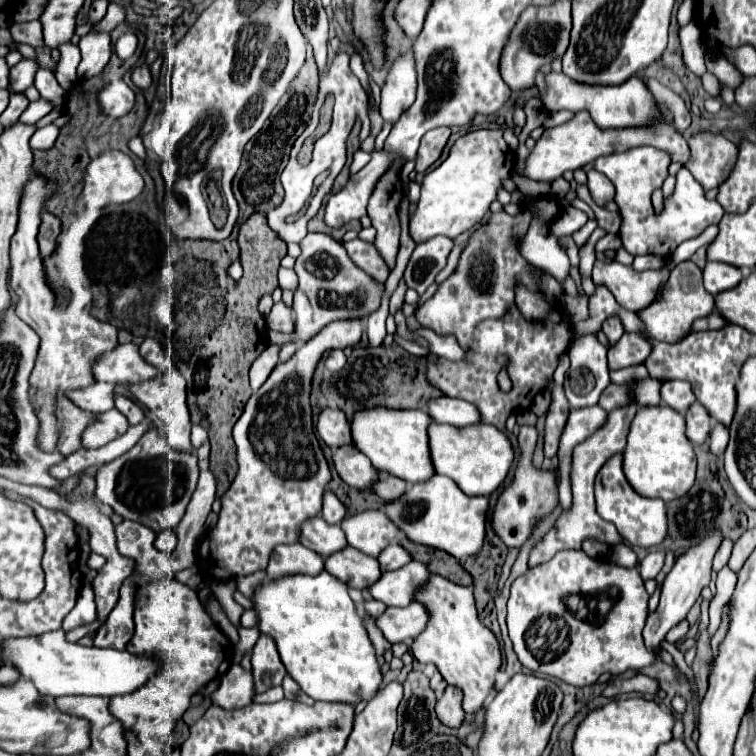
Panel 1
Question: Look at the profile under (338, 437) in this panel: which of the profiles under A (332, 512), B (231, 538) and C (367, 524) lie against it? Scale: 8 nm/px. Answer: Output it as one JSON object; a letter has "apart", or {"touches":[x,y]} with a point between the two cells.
{"A":"apart","B":{"touches":[317,432]},"C":"apart"}

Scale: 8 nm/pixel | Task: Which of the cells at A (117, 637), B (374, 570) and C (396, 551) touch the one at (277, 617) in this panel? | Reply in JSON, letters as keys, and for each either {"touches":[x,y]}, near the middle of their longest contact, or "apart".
{"A":"apart","B":{"touches":[337,577]},"C":"apart"}

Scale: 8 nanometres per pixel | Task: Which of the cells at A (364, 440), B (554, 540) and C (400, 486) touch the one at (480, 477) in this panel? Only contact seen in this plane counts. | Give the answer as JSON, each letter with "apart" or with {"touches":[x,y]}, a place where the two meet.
{"A":{"touches":[429,448]},"B":"apart","C":"apart"}

